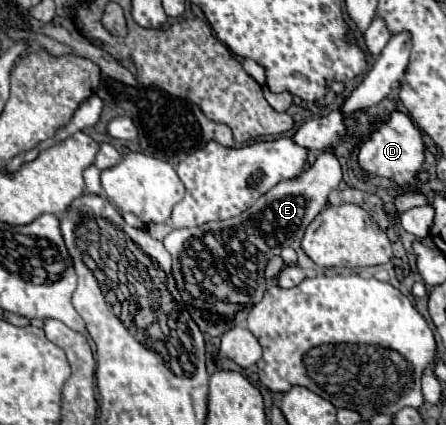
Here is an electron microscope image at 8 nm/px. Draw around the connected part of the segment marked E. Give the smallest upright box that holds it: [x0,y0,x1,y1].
[163,151,341,337]

